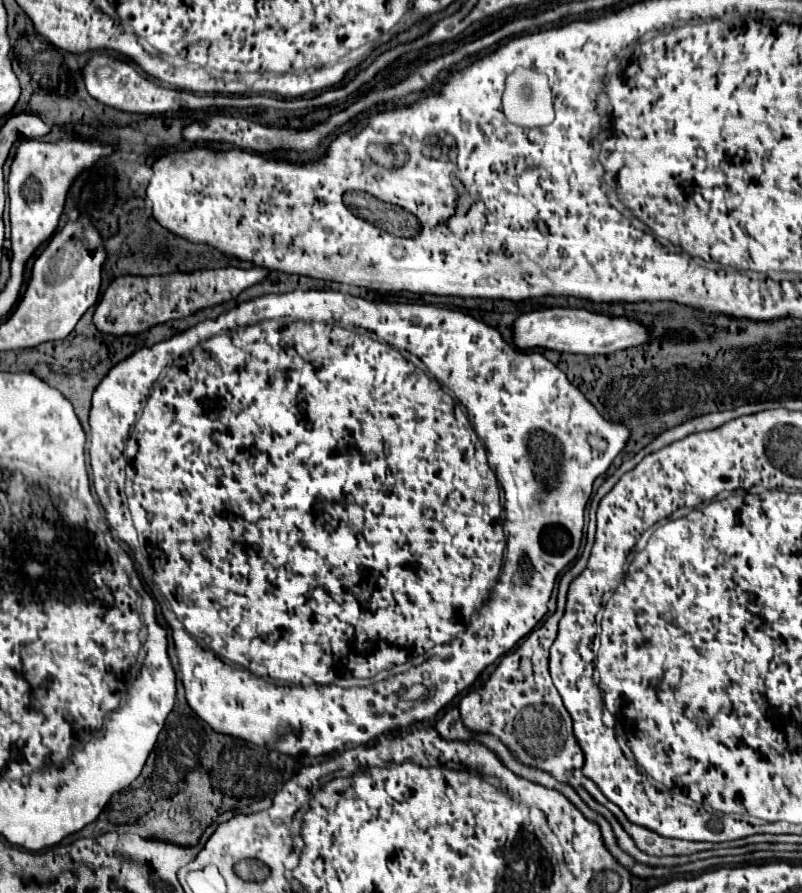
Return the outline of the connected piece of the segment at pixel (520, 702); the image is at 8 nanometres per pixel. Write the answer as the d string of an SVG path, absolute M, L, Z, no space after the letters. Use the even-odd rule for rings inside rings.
M755 403L755 405L745 405L745 407L739 407L739 409L733 409L733 411L721 411L721 413L711 413L711 415L703 415L703 417L697 417L697 419L691 419L683 425L677 425L665 433L661 433L651 445L647 445L645 449L641 449L633 459L625 461L617 471L608 477L599 487L596 494L591 498L589 505L589 523L586 532L586 544L581 555L577 558L577 561L565 572L558 585L557 596L557 608L553 615L545 619L545 623L541 627L537 627L515 651L507 653L501 663L497 665L497 669L489 675L489 679L485 681L485 685L481 689L475 689L475 691L469 691L463 699L463 703L459 703L461 707L461 713L459 713L459 707L451 707L437 723L435 723L435 729L439 731L441 737L445 739L477 739L481 743L485 743L491 751L497 753L499 759L505 761L505 765L509 767L515 757L513 753L517 755L517 759L525 765L531 765L531 767L537 767L537 769L543 769L543 771L549 771L553 773L557 779L561 781L579 781L583 779L583 773L581 773L581 767L583 767L583 753L581 753L581 747L577 745L577 739L573 737L573 723L571 723L571 717L567 713L567 709L563 707L561 703L561 697L551 681L551 675L549 673L549 649L555 641L558 632L558 623L565 612L567 592L571 581L580 575L587 566L588 559L591 554L591 549L594 544L596 533L596 512L597 507L601 499L607 494L617 479L631 471L645 455L653 453L653 451L659 451L667 445L671 445L673 441L677 439L683 439L691 433L699 433L699 431L711 431L711 429L717 429L721 425L725 425L727 421L731 419L737 419L741 415L753 415L753 413L759 413L759 411L765 411L763 403ZM465 725L469 729L465 729ZM473 731L485 731L485 733L473 733ZM493 735L497 735L513 753L509 753L509 749L497 741Z

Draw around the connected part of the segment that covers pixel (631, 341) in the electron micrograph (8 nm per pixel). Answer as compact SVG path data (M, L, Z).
M537 309L525 313L513 323L513 345L521 351L527 349L551 349L559 353L573 355L609 355L627 347L643 345L649 341L649 329L637 321L625 317L607 317L601 313L591 313L585 309Z

